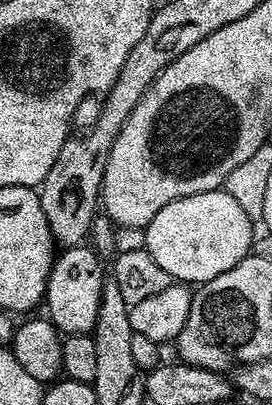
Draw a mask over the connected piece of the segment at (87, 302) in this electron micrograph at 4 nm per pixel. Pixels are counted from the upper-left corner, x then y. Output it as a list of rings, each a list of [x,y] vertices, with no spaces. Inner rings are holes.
[[[82,244],[62,249],[53,259],[53,267],[47,280],[44,309],[53,327],[62,335],[92,334],[95,316],[99,316],[99,300],[103,284],[107,281],[107,270],[101,267],[102,259],[92,245]]]

